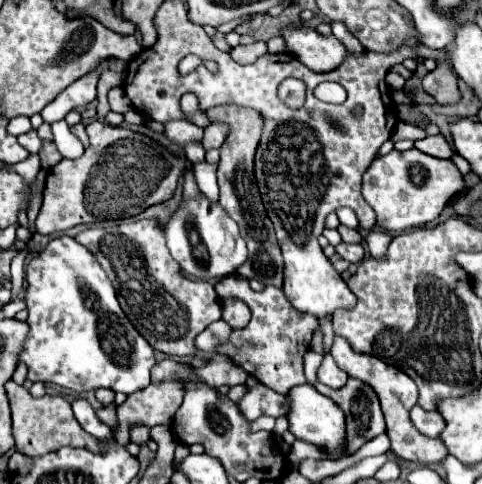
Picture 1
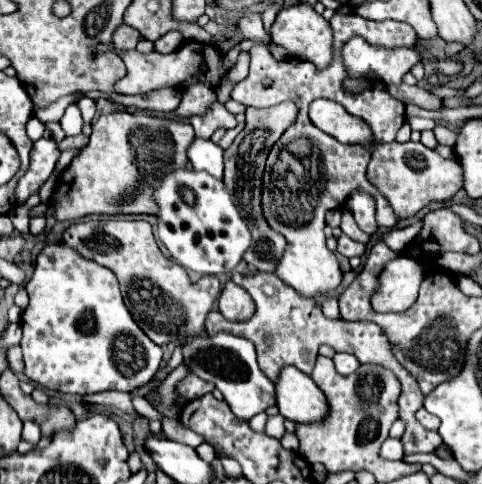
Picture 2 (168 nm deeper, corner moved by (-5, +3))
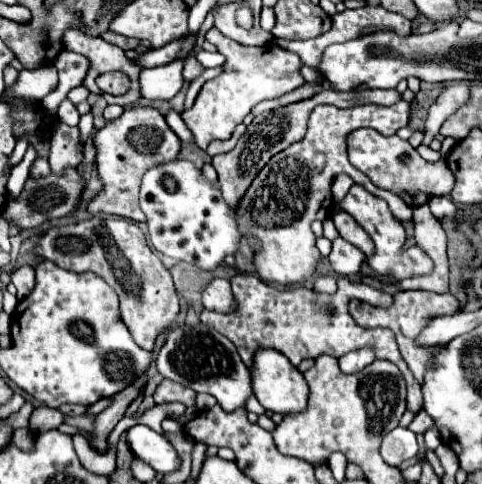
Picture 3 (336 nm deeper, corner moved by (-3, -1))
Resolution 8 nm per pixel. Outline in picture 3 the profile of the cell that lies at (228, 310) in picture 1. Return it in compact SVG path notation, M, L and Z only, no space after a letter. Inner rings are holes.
M213 278L203 290L203 306L215 312L229 312L235 308L231 284L225 278Z

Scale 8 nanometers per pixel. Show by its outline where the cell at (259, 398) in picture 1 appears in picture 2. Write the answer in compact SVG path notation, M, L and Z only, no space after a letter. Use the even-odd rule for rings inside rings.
M225 332L215 336L195 336L183 346L183 362L199 378L213 382L223 392L233 414L241 420L251 420L255 414L275 406L275 384L259 370L255 348L245 338Z

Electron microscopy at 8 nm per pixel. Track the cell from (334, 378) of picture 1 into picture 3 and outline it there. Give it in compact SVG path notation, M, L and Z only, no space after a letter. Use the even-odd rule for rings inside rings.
M367 346L367 348L359 348L359 350L353 350L353 352L343 354L343 356L339 358L339 366L341 366L343 372L351 374L351 372L363 370L363 368L365 368L367 364L371 364L375 358L377 358L377 356L375 356L373 348Z

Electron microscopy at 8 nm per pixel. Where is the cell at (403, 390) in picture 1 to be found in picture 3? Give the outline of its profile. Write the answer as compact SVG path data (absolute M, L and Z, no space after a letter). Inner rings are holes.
M239 272L231 278L231 288L233 288L237 308L227 314L203 310L201 322L213 326L217 332L227 336L235 344L241 360L249 368L251 368L255 350L267 348L267 346L283 352L293 366L299 366L299 362L305 358L317 358L321 354L333 354L339 358L351 350L357 350L363 346L373 346L375 354L379 358L393 362L403 372L403 376L407 380L407 408L413 412L421 410L421 406L423 406L421 384L415 380L409 366L401 358L401 352L397 348L393 332L385 330L385 328L361 328L351 318L351 314L347 310L347 306L353 298L365 300L375 306L387 306L387 304L391 304L391 294L371 288L363 282L353 282L345 276L337 278L335 294L319 294L319 292L303 288L303 286L279 290L279 288L273 288L271 284L265 284L259 276L243 274L243 272Z

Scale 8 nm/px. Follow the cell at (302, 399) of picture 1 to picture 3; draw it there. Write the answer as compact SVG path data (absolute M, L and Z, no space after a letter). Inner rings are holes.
M259 348L253 354L253 368L251 368L251 384L255 398L263 404L269 412L279 414L291 414L299 412L307 406L307 382L303 380L303 374L275 348Z

